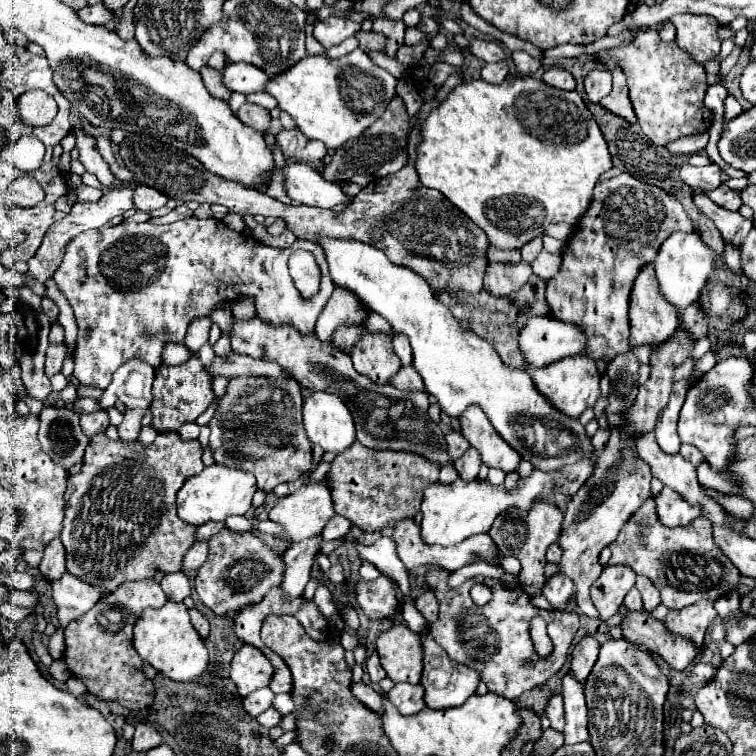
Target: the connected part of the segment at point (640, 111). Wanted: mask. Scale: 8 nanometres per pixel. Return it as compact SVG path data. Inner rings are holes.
M641 30L629 44L607 50L607 60L627 76L631 106L643 134L653 146L663 146L681 136L705 132L711 126L713 114L703 104L707 90L705 68L675 42L663 42L655 30Z

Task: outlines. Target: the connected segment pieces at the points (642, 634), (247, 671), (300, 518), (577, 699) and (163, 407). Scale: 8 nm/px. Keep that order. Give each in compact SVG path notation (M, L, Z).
M627 612L627 618L621 624L623 636L643 650L659 654L673 670L685 670L695 656L699 656L701 648L689 638L673 636L667 632L661 620L653 620L647 612Z
M245 644L241 650L235 652L231 660L231 680L237 686L237 694L243 698L257 688L269 686L273 678L271 662L263 656L261 650L255 650L255 646Z
M325 476L321 482L305 484L297 492L293 492L285 498L279 498L279 502L269 510L269 520L283 526L289 542L301 542L305 538L317 536L333 514L335 514L335 510L333 510L333 500L331 500L329 476Z
M571 674L563 678L563 700L565 700L565 744L579 744L589 740L587 732L587 706L583 696L583 684L575 682Z
M191 356L185 364L179 366L165 366L161 364L159 370L155 370L155 382L153 382L153 402L149 406L151 410L151 426L163 434L163 432L177 432L177 428L185 422L195 422L197 416L201 416L207 406L213 402L215 394L211 390L211 376L203 370L203 364L197 356Z

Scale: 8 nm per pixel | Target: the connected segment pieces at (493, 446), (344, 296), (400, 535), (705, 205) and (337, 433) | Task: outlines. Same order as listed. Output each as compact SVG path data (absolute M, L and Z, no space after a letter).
M469 406L461 416L461 434L481 456L481 462L489 468L499 468L503 472L513 472L521 462L521 456L499 438L489 418L479 406Z
M335 290L327 306L315 324L315 336L321 342L329 342L333 330L341 324L361 324L363 322L363 306L347 290Z
M411 518L399 522L391 534L391 540L397 544L397 556L401 558L401 562L405 564L407 570L413 570L413 568L419 568L419 566L437 566L437 568L443 568L443 570L459 570L461 566L465 564L471 564L475 560L475 556L483 556L487 562L493 560L495 552L497 552L497 546L491 542L489 534L477 534L475 538L467 538L467 542L461 542L461 544L455 544L455 546L439 546L439 544L427 544L423 538L421 538L421 532L419 532L419 526L413 524Z
M707 194L693 196L693 202L695 202L695 206L703 214L707 214L707 218L711 218L715 222L715 226L719 228L723 240L729 240L733 246L739 246L739 242L743 242L743 238L747 236L747 232L753 228L753 222L751 220L743 218L739 212L723 210L715 202L711 202L707 198Z
M311 392L303 402L303 426L309 442L323 450L343 452L355 442L351 412L335 394Z

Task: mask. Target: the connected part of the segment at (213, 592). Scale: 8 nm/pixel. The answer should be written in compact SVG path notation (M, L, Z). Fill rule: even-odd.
M223 528L207 544L209 544L209 556L205 564L197 570L195 590L201 602L215 614L219 616L237 614L245 606L261 602L271 588L283 582L285 574L283 558L275 554L271 548L267 548L265 542L259 540L255 534L249 532L235 534Z

